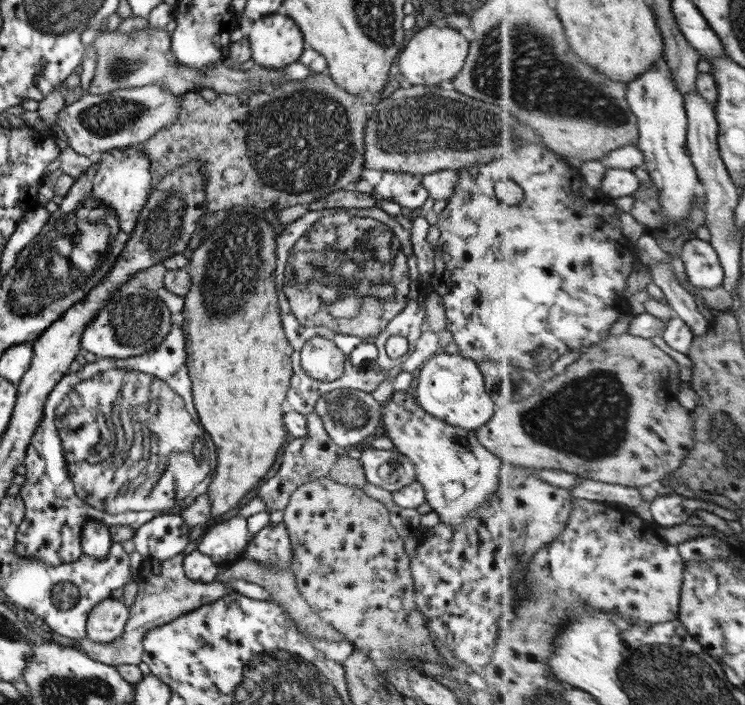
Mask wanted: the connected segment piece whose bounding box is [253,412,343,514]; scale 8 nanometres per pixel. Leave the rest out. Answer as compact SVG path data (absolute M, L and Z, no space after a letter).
M311 412L304 416L306 420L307 432L303 438L294 437L290 442L285 444L281 452L281 464L277 472L266 482L257 486L253 492L253 497L259 496L265 504L263 511L271 513L273 510L283 510L287 504L290 494L302 484L327 475L329 468L333 466L335 458L342 453L340 449L323 429L323 423L317 414Z

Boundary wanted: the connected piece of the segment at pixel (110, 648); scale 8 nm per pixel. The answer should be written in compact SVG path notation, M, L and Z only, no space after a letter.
M183 550L168 559L145 558L141 561L141 582L134 602L128 608L128 620L123 633L112 642L100 644L87 638L79 641L81 651L94 662L101 662L107 666L122 664L137 665L143 655L142 641L149 630L164 626L183 614L188 614L203 603L213 602L223 595L233 593L231 584L224 584L217 580L209 583L195 582L185 576L182 562L187 550Z

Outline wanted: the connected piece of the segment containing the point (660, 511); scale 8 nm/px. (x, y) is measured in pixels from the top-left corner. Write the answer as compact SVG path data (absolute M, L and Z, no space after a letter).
M681 494L657 496L649 506L654 524L669 527L687 523L689 516L695 510L703 506L703 500L699 498L686 498Z

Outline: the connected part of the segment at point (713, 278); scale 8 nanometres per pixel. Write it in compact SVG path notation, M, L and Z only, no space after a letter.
M692 235L681 243L679 257L684 263L688 281L701 288L722 286L725 277L724 268L712 242L700 240Z

